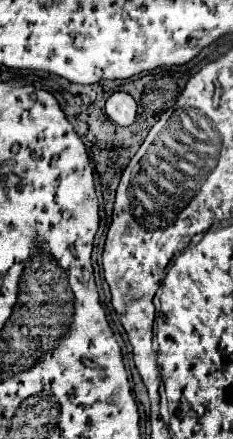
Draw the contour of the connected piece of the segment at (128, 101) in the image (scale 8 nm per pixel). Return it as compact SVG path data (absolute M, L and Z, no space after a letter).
M114 91L108 99L106 99L106 115L116 123L116 125L130 125L136 119L136 109L138 103L134 101L134 97L126 91Z

